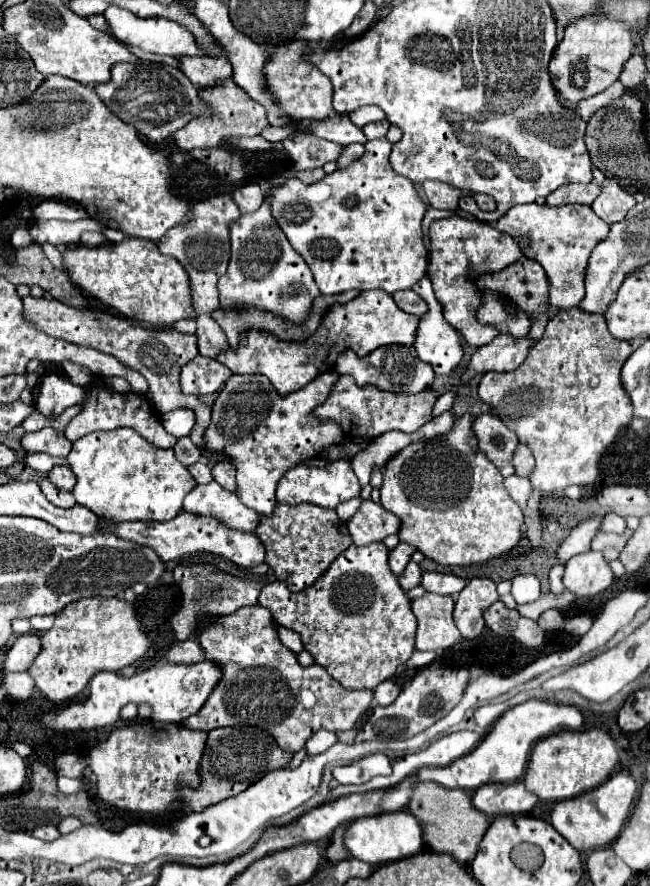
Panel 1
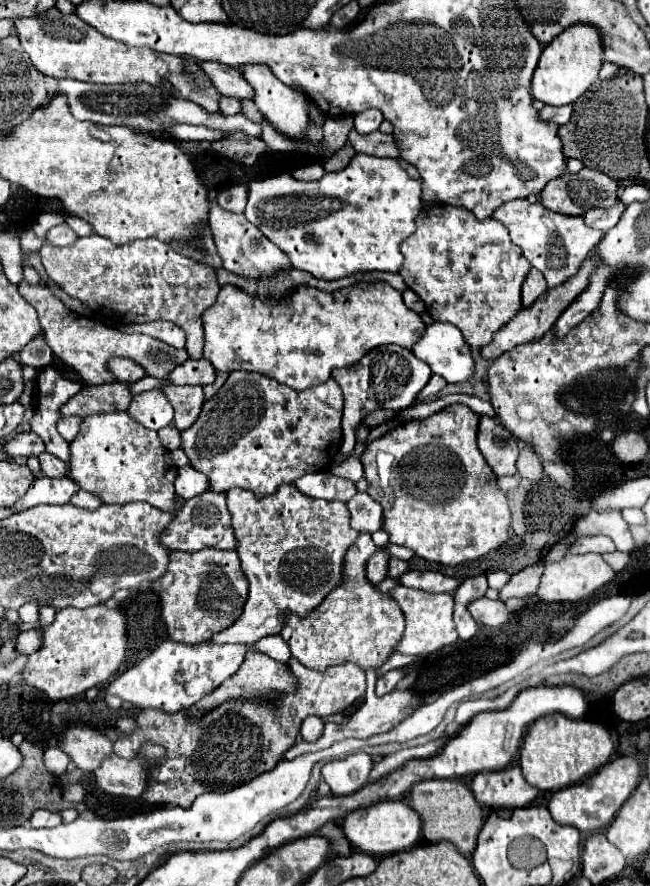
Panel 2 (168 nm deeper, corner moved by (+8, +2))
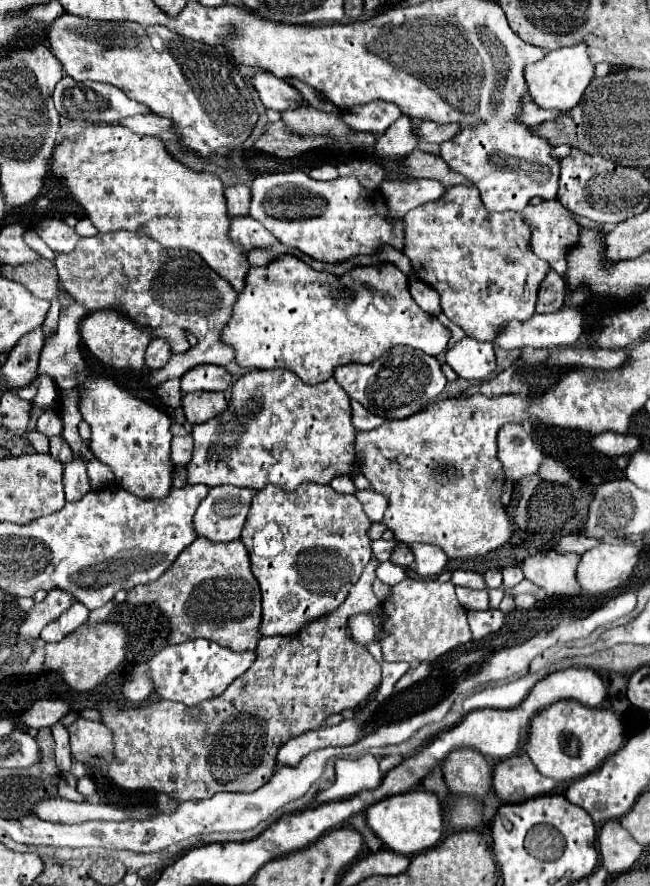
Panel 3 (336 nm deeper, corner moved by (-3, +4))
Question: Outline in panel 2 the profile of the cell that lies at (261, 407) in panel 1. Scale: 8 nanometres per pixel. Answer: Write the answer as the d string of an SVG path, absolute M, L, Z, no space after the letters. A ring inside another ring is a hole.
M232 371L218 393L202 407L196 423L182 433L182 449L196 471L202 471L210 479L212 491L228 491L232 487L248 489L256 497L264 497L276 491L282 483L292 483L304 473L328 471L330 461L342 445L342 405L344 397L336 381L328 379L324 385L314 385L296 393L270 377L252 371Z

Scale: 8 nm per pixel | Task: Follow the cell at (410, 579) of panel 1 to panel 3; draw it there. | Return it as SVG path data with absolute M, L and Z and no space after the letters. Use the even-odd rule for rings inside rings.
M399 543L399 545L393 549L393 553L391 553L391 563L395 563L395 565L411 567L413 561L415 561L413 551L411 551L411 547L405 545L405 543Z

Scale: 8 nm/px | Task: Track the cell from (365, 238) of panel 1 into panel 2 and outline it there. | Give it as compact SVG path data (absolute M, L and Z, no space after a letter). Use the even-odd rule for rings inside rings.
M356 153L348 167L344 167L342 171L326 173L316 183L300 183L290 173L282 173L262 181L252 181L244 215L290 257L296 269L306 271L316 279L336 281L346 275L366 271L400 273L404 265L400 245L416 231L416 217L420 209L422 209L420 181L410 179L396 159Z

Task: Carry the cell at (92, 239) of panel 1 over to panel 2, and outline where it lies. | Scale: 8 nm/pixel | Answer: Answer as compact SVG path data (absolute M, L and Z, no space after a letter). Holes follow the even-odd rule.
M60 223L56 227L52 227L46 235L46 239L52 243L52 245L58 245L58 247L66 247L66 245L72 245L78 241L78 235L74 233L74 229L68 225L68 223Z

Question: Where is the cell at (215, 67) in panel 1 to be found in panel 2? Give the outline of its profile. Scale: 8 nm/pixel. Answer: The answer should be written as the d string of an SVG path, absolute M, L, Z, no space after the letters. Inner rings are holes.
M198 61L200 69L204 69L206 77L212 81L216 91L234 99L252 99L252 87L242 79L238 69L220 65L216 61Z

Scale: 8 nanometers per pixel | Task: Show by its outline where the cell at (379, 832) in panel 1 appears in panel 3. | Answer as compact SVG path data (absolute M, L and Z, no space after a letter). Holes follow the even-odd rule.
M409 791L403 795L387 797L367 809L367 823L375 835L395 853L417 855L441 841L443 835L443 809L441 801L431 791Z

